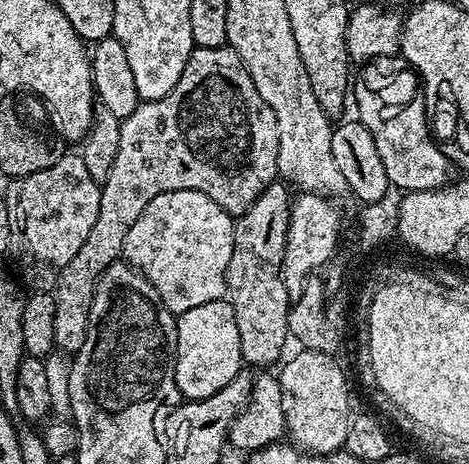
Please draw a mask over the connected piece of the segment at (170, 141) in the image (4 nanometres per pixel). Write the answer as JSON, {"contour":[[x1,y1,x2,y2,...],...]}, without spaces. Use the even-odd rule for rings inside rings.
{"contour":[[229,44,217,46,216,48,197,47,188,56,188,64,184,64,184,72,180,72,180,80,176,80,176,88,172,88,172,92,168,96,164,96,155,102,139,101,136,112,132,112,132,116,121,119,120,148,116,148,116,160,112,160,112,172,108,172,106,179,100,183,102,195,100,196,100,212,96,215,96,224,92,224,92,232,88,232,88,240,84,240,84,245,80,247,80,252,76,252,76,256,72,256,72,260,68,260,68,264,64,264,64,268,58,277,58,282,52,291,54,303,56,304,55,347,70,356,78,353,80,344,84,344,86,325,88,324,90,305,94,299,96,284,106,269,122,258,122,245,124,244,124,236,128,236,128,228,132,228,132,224,136,224,136,216,140,216,140,212,144,212,144,208,148,208,148,204,152,200,156,200,156,196,173,190,204,192,204,196,216,200,216,204,220,204,220,208,227,210,231,216,239,216,252,208,255,200,278,177,278,121,272,112,272,108,268,108,268,104,264,104,264,96,260,96,260,92,256,92,256,84,252,84,252,76,248,72,244,60,240,60,238,53]]}

